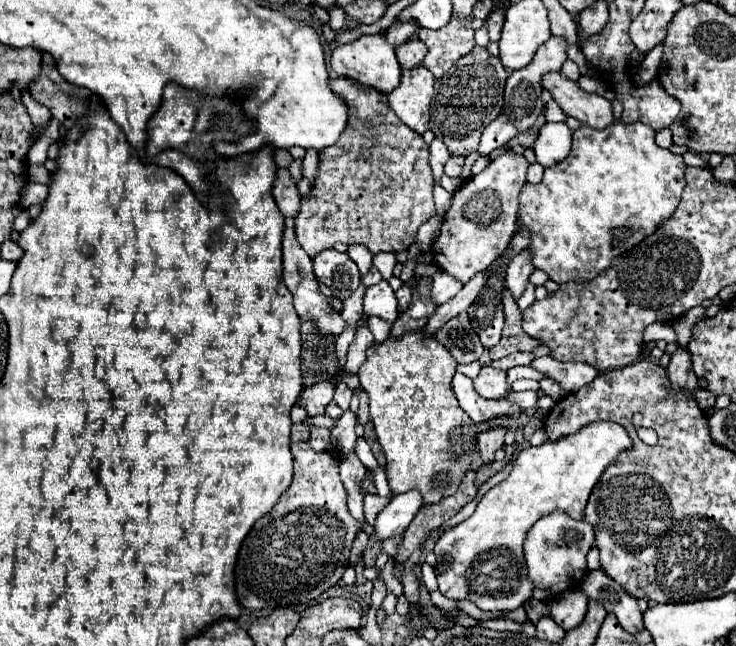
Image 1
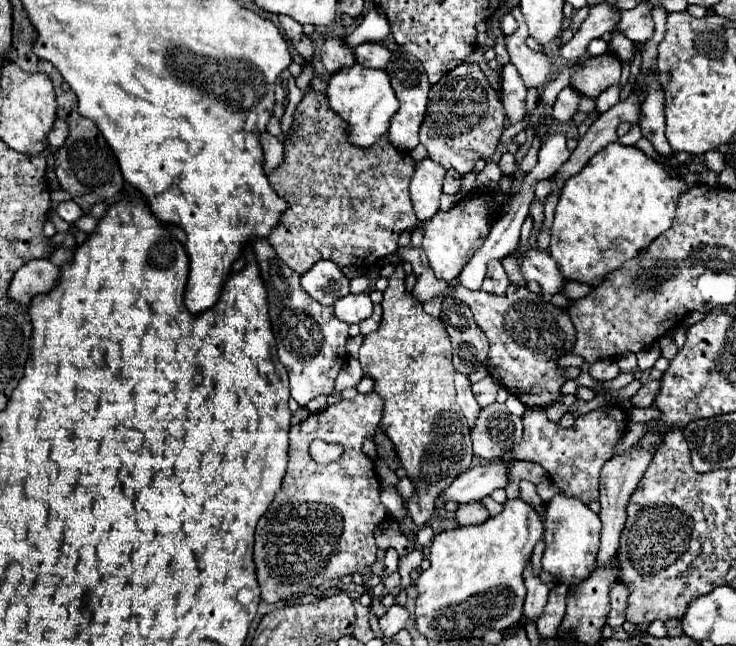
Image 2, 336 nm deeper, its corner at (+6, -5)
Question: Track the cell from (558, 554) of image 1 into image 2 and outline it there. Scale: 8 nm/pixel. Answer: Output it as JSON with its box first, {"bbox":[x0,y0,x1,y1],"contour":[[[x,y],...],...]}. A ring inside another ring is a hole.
{"bbox":[542,495,600,585],"contour":[[[554,495],[546,505],[546,535],[544,535],[544,555],[542,569],[548,571],[556,581],[566,585],[578,585],[590,575],[596,561],[596,551],[600,545],[600,517],[588,509],[580,499],[570,499],[564,495]]]}

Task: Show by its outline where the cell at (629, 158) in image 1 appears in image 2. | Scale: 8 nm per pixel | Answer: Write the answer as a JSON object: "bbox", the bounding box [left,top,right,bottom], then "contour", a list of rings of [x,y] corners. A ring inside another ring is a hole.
{"bbox":[550,141,688,287],"contour":[[[616,141],[598,151],[598,155],[594,155],[578,175],[572,175],[566,181],[554,211],[550,257],[558,263],[562,277],[568,281],[588,283],[592,287],[600,285],[610,271],[618,269],[626,259],[632,259],[672,225],[678,199],[686,187],[688,183],[684,177],[672,177],[662,163],[654,161],[638,147],[628,147]]]}

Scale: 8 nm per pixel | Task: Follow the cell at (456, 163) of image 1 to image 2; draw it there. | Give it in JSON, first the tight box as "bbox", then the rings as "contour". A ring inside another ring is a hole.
{"bbox":[444,169,460,195],"contour":[[[448,169],[448,171],[446,171],[446,177],[444,177],[444,193],[454,195],[454,193],[458,191],[458,185],[460,185],[460,175],[458,175],[458,171]]]}

